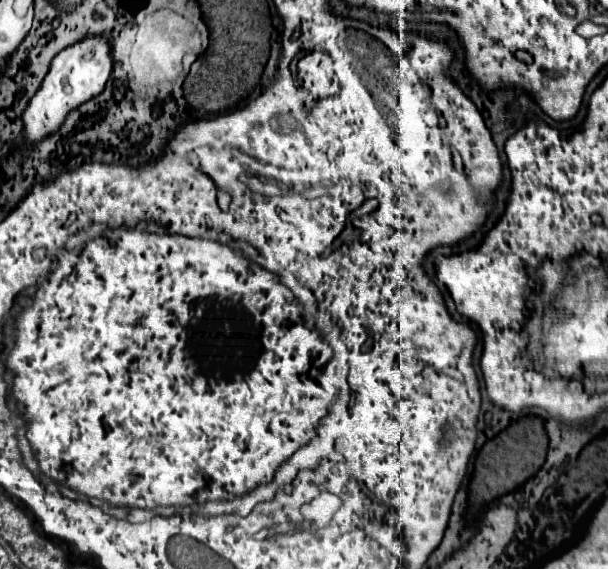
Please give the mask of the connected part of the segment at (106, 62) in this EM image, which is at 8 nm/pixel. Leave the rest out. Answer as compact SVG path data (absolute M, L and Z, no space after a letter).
M84 36L70 48L64 48L50 66L50 72L46 74L42 88L36 92L36 96L30 100L26 112L24 112L24 138L34 144L38 140L48 138L54 134L62 122L66 120L68 112L78 108L82 102L98 96L112 72L112 52L110 52L110 38L108 36Z

